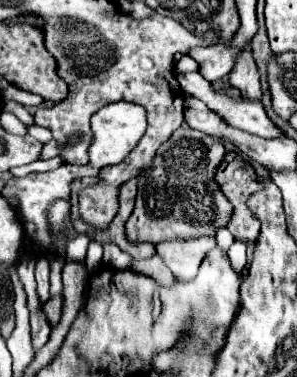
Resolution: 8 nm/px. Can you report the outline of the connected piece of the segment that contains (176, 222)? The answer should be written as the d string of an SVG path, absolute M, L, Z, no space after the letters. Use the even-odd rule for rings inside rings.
M183 124L175 136L171 136L171 140L159 148L153 166L139 176L137 204L127 220L127 240L133 244L157 244L165 238L195 238L203 234L215 236L215 232L227 224L233 212L229 200L219 192L219 186L213 180L215 168L219 166L223 154L225 146L221 140Z

